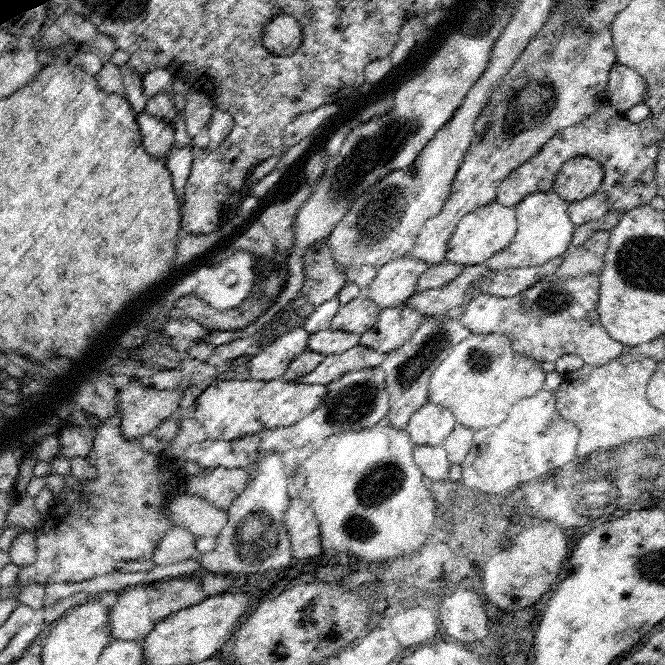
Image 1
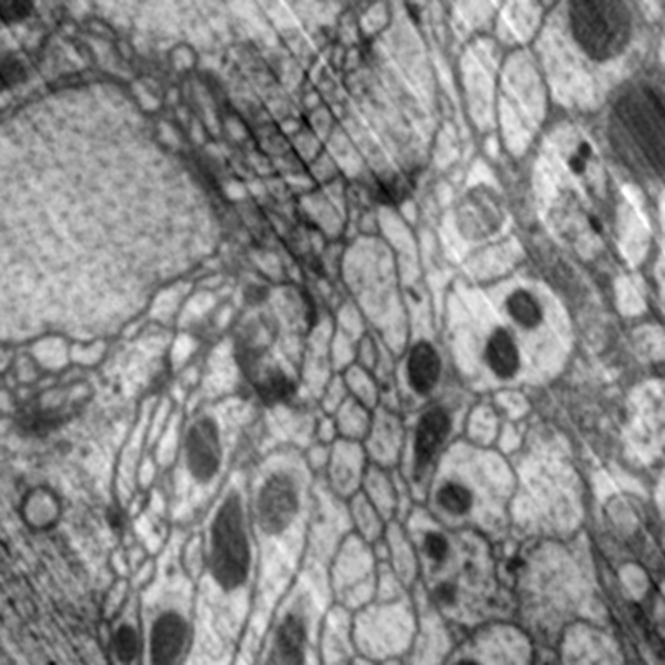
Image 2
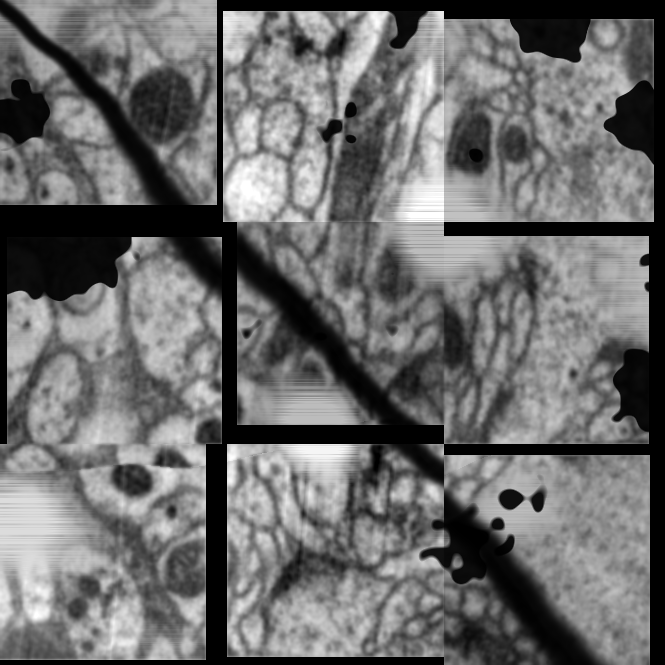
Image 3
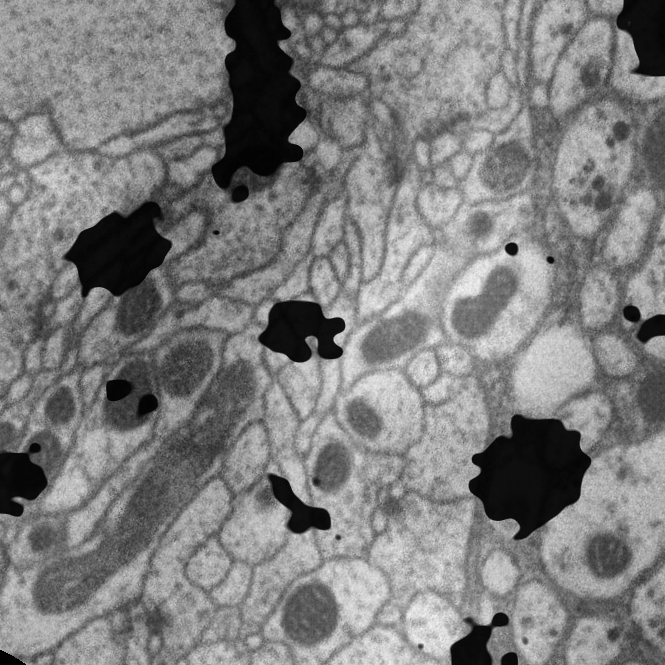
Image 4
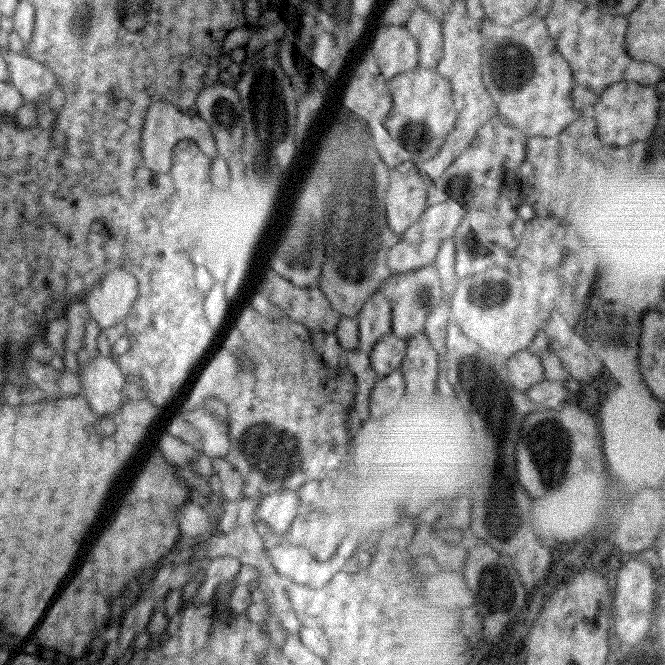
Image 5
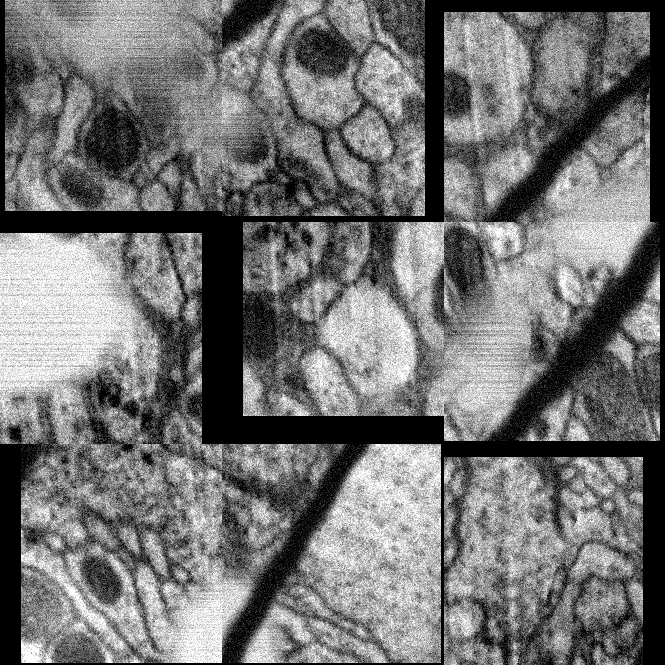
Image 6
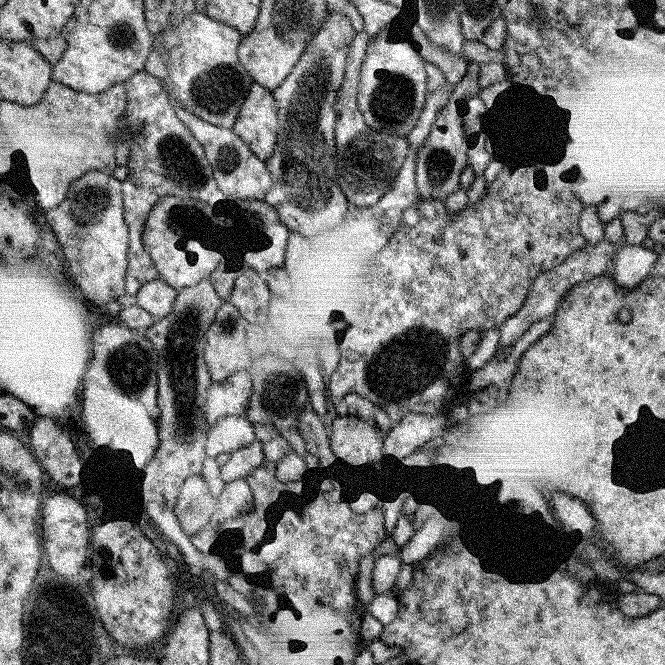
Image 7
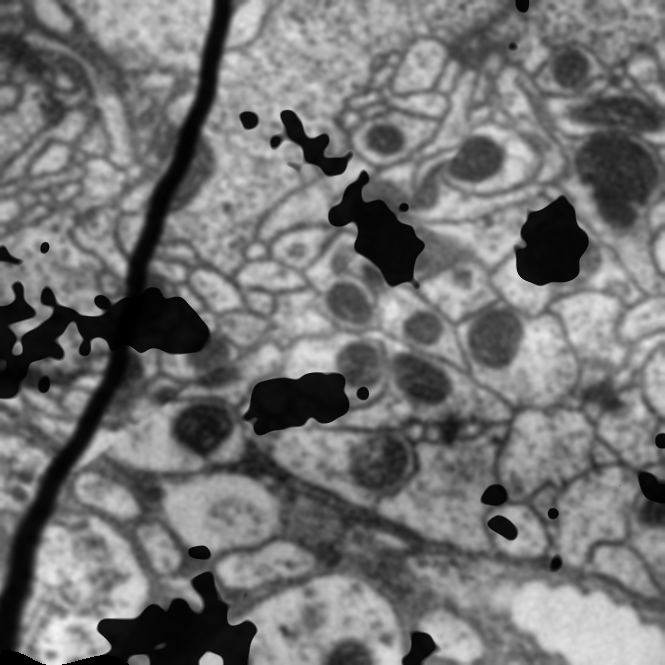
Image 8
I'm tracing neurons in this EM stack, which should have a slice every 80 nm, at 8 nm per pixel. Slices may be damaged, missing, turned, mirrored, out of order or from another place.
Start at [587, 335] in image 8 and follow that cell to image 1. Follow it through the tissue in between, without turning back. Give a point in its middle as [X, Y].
[580, 177]

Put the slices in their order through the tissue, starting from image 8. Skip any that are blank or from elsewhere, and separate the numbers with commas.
8, 7, 6, 5, 4, 3, 2, 1

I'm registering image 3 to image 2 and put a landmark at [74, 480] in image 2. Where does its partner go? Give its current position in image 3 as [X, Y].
[572, 306]

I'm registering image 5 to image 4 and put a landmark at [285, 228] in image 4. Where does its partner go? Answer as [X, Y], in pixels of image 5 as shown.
[331, 421]

